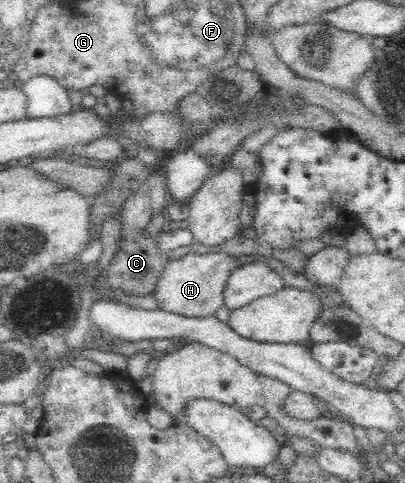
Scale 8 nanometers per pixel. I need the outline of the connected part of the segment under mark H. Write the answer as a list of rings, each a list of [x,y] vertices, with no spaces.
[[[224,251],[186,252],[170,260],[166,265],[160,281],[157,283],[154,297],[158,309],[184,317],[206,317],[215,315],[224,303],[224,289],[227,279],[240,265],[236,255]]]

